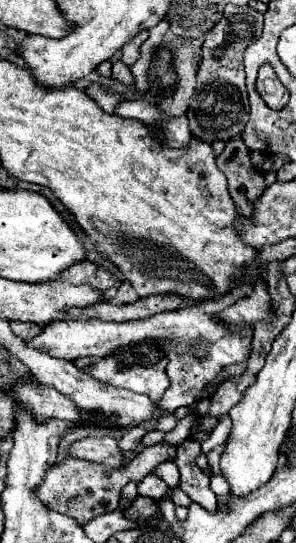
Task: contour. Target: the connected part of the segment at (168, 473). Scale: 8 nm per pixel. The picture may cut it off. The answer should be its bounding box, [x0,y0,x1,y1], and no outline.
[154,461,180,488]

